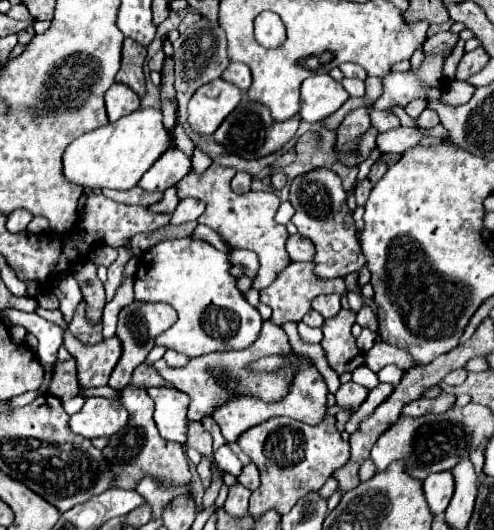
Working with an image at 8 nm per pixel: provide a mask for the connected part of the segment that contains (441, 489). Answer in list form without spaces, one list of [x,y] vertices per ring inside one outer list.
[[[449,470],[445,472],[437,472],[437,474],[429,474],[423,480],[423,492],[427,498],[427,504],[431,508],[431,512],[443,514],[451,496],[453,496],[453,476]]]

